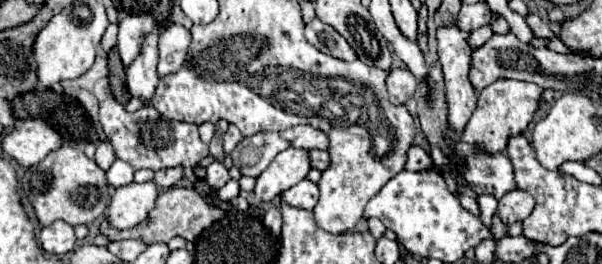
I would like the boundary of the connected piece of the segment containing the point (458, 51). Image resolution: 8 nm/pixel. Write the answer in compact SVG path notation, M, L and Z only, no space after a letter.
M449 25L443 29L437 29L437 45L439 45L439 59L443 65L445 75L445 87L447 87L447 103L449 103L449 125L455 131L463 131L473 109L477 103L477 91L469 81L469 69L471 69L471 53L475 47L469 45L469 33L463 33L457 25Z

